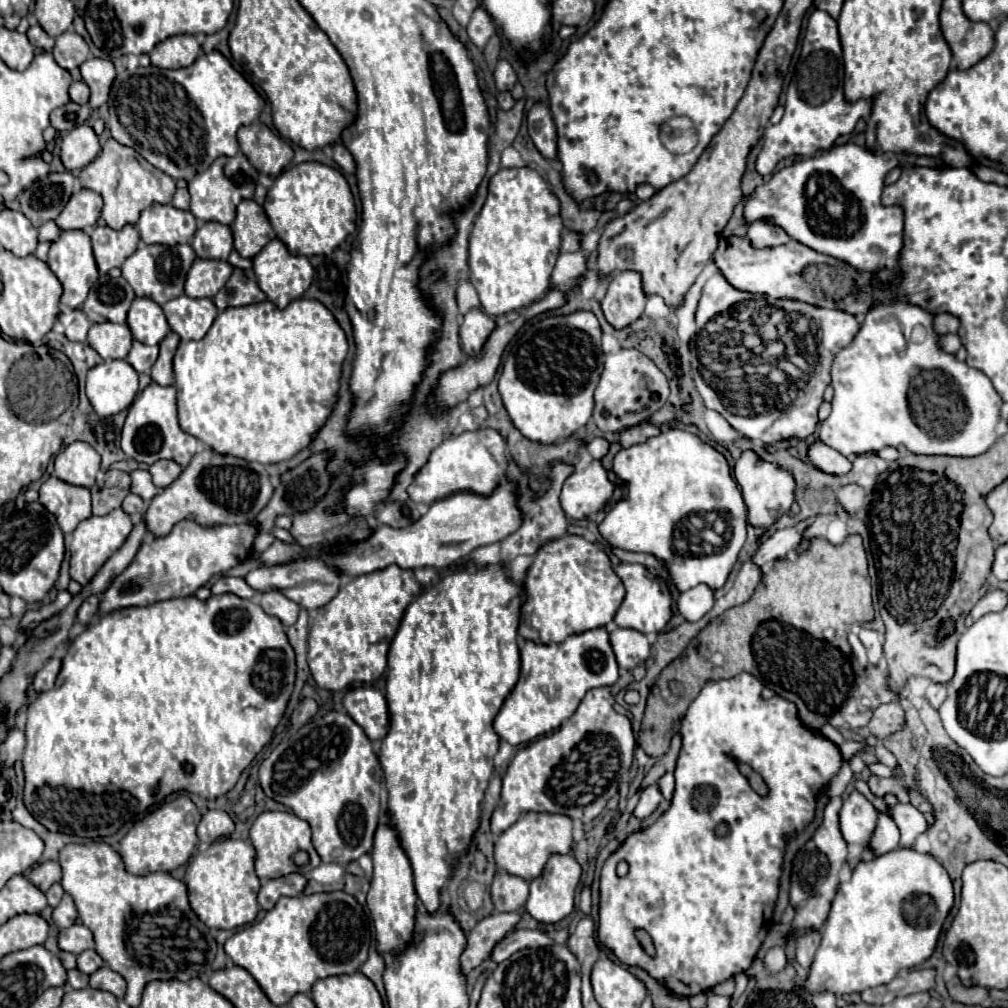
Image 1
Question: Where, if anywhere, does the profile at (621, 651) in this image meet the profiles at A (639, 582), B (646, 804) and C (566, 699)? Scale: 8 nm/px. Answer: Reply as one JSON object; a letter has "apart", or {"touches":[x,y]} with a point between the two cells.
{"A":{"touches":[635,629]},"B":"apart","C":{"touches":[613,651]}}

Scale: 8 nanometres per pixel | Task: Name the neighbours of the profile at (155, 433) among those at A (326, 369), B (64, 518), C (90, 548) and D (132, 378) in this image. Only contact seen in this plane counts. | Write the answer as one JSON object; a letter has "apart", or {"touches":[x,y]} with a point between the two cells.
{"A":{"touches":[178,419]},"B":"apart","C":"apart","D":{"touches":[133,400]}}

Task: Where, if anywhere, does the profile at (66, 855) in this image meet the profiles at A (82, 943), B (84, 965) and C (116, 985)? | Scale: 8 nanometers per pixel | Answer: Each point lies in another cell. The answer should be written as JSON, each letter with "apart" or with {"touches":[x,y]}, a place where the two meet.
{"A":{"touches":[90,930]},"B":{"touches":[100,957]},"C":{"touches":[122,978]}}

